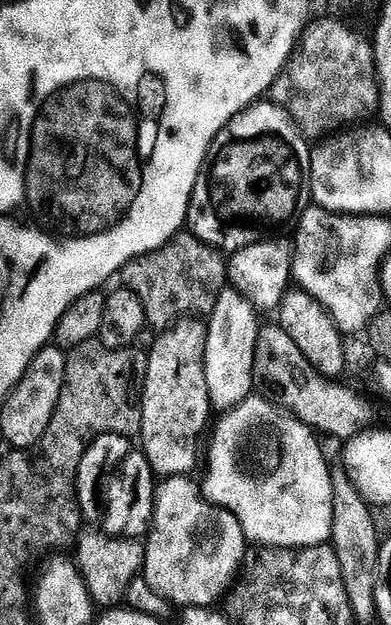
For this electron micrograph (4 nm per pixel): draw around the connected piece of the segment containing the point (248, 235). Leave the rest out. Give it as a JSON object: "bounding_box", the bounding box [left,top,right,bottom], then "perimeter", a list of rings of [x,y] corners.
{"bounding_box":[186,102,312,254],"perimeter":[[[257,102],[248,105],[247,108],[243,108],[237,116],[230,118],[230,122],[226,127],[212,139],[212,144],[208,147],[208,153],[204,159],[204,165],[200,167],[200,173],[196,178],[196,185],[192,190],[192,201],[188,207],[188,218],[186,221],[187,227],[190,229],[192,235],[197,236],[199,240],[206,242],[221,254],[242,252],[250,246],[261,243],[261,241],[260,234],[256,234],[256,230],[249,230],[249,232],[226,232],[226,234],[224,234],[224,232],[220,230],[220,226],[216,226],[212,214],[208,214],[208,194],[206,194],[204,186],[208,184],[210,174],[212,174],[212,170],[214,170],[214,164],[216,164],[216,160],[218,160],[218,156],[220,156],[220,152],[222,152],[222,150],[216,150],[214,146],[226,146],[226,144],[232,142],[236,136],[246,138],[246,136],[250,136],[250,134],[266,132],[266,134],[272,134],[272,136],[276,136],[276,138],[286,136],[286,140],[290,140],[290,142],[294,144],[294,148],[300,152],[302,164],[304,164],[304,166],[312,165],[312,148],[310,147],[309,141],[300,135],[300,129],[297,128],[296,123],[292,120],[292,116],[288,112],[287,107],[281,106],[279,103],[277,103],[278,105],[264,103],[265,102]]]}

